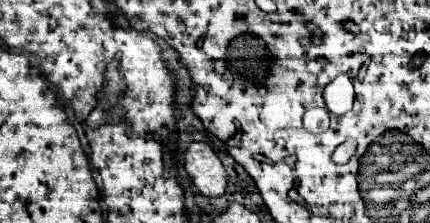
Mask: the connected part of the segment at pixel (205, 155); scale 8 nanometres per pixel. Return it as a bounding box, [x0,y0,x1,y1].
[186,143,228,197]

